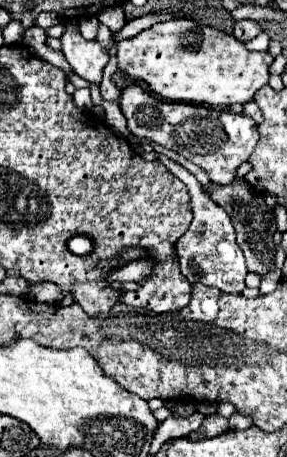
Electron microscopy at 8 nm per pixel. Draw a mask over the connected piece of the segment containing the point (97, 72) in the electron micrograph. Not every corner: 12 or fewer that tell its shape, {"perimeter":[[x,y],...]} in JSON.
{"perimeter":[[70,23],[60,41],[74,75],[100,85],[110,59],[98,41],[86,41]]}

